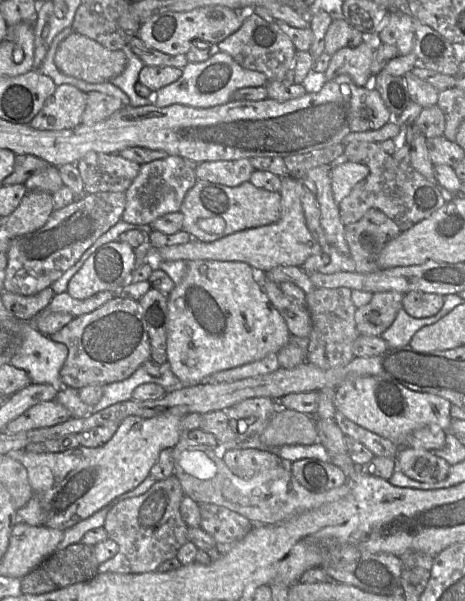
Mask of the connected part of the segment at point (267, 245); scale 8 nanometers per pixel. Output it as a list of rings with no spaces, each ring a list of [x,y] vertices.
[[[290,176],[281,178],[281,215],[277,222],[256,228],[245,229],[223,237],[214,242],[201,242],[191,239],[185,244],[152,248],[147,252],[147,262],[214,260],[243,262],[255,271],[264,273],[278,266],[301,267],[311,256],[321,253],[321,247],[307,227],[301,203],[303,184]]]

